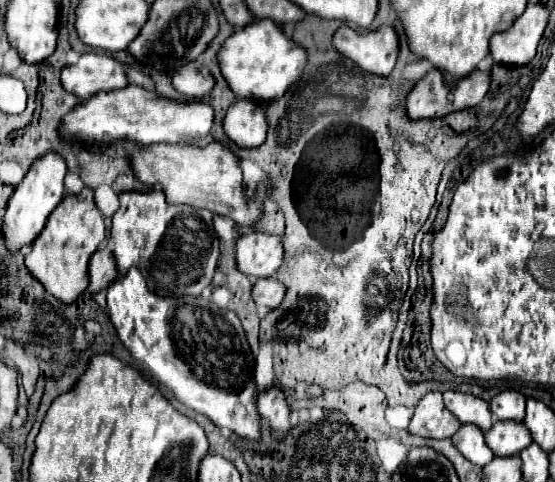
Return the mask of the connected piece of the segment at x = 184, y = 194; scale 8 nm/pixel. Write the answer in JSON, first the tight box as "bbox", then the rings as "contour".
{"bbox":[129,142,269,226],"contour":[[[211,142],[205,148],[197,146],[149,146],[145,150],[129,150],[129,160],[133,162],[133,172],[141,182],[153,186],[161,184],[169,204],[189,204],[197,208],[207,208],[213,214],[231,218],[237,226],[253,226],[261,216],[261,202],[269,194],[269,180],[263,180],[257,200],[247,202],[243,196],[243,174],[239,160],[219,142]]]}

